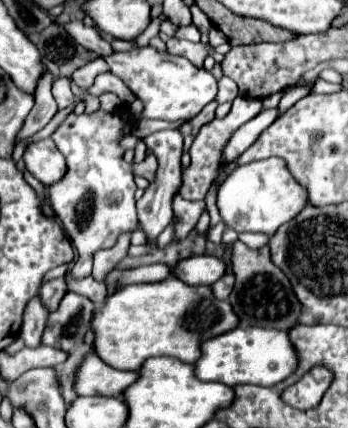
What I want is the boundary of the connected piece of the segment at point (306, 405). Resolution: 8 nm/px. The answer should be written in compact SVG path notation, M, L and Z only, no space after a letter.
M315 367L301 381L285 389L283 401L287 401L291 407L297 409L311 409L321 401L329 383L331 383L331 371Z

